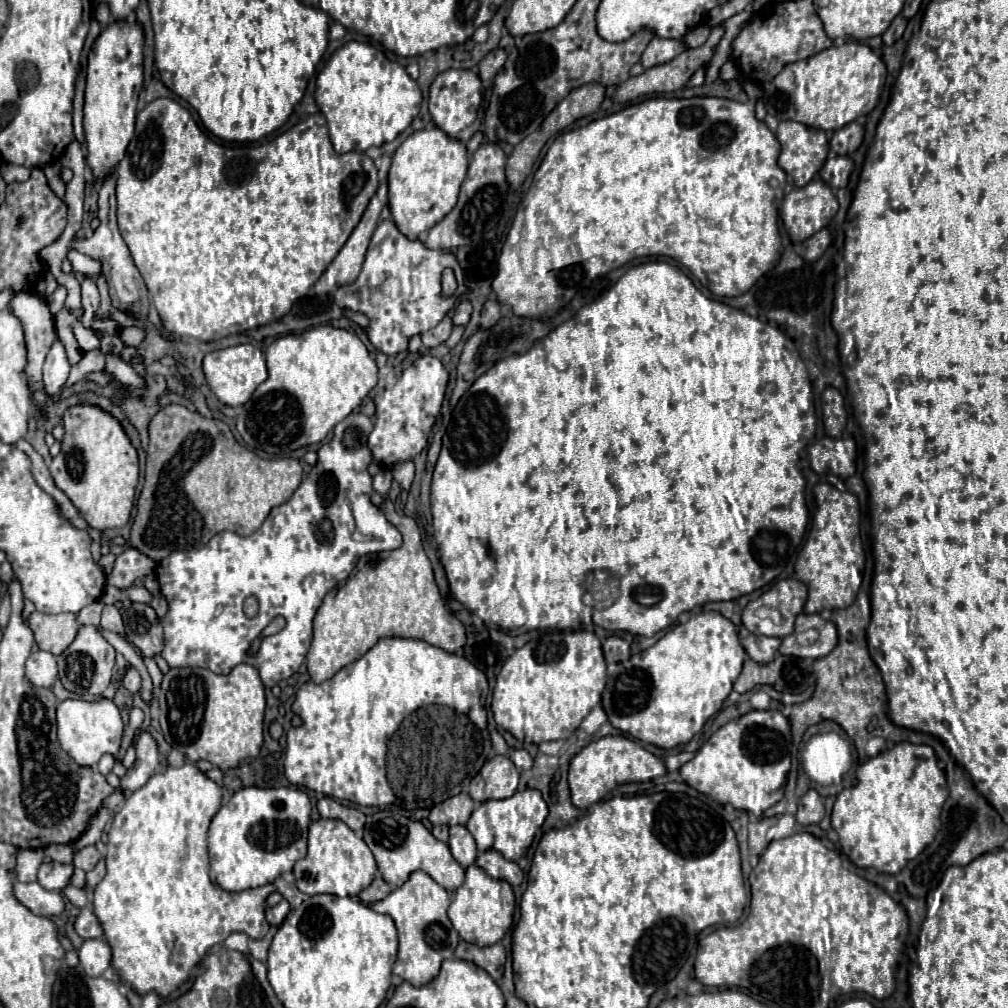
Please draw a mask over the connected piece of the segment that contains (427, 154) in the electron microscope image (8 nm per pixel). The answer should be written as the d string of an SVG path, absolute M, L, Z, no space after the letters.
M437 127L409 135L397 147L389 169L389 211L397 229L409 239L419 239L427 233L455 207L465 175L467 151L461 141L447 137Z

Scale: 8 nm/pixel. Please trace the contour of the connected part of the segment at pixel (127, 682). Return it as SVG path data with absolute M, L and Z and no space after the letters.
M133 667L127 669L127 673L125 673L125 677L123 677L123 687L125 687L127 691L131 691L131 693L137 693L137 691L141 689L141 677L139 677L137 669L133 669Z

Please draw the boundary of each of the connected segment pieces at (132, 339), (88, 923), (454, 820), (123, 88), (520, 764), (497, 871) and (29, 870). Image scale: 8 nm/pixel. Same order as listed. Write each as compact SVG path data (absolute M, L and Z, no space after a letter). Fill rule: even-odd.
M125 327L123 331L121 331L121 341L125 343L125 345L133 345L133 347L137 347L143 339L145 339L145 331L135 331L135 329L129 329L129 327Z
M83 907L81 913L75 919L75 931L79 937L83 939L91 939L91 937L103 937L103 929L97 923L97 917L93 915L93 911L89 907Z
M457 795L457 797L449 797L447 801L443 801L441 805L435 805L429 813L429 821L431 825L465 825L471 817L475 809L475 803L469 795Z
M125 21L111 23L95 41L89 53L87 67L87 89L85 89L85 147L87 147L87 165L93 171L95 181L103 181L103 175L109 171L115 173L117 163L125 157L125 149L135 133L135 105L139 91L143 89L143 29L139 23L129 25Z
M525 749L511 751L511 753L509 753L509 759L517 765L519 771L527 771L527 769L531 769L531 765L533 765L533 757L531 757Z
M491 849L491 851L481 853L475 863L477 863L477 867L481 867L485 873L489 873L489 877L501 879L501 877L503 877L503 873L501 873L503 863L511 863L511 861L505 861L505 859L501 857L501 853L497 853L497 851Z
M19 849L17 863L15 863L17 881L23 881L23 883L35 881L41 861L43 861L43 849Z

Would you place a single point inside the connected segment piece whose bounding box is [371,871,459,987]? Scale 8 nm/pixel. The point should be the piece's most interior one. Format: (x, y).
(419, 908)

